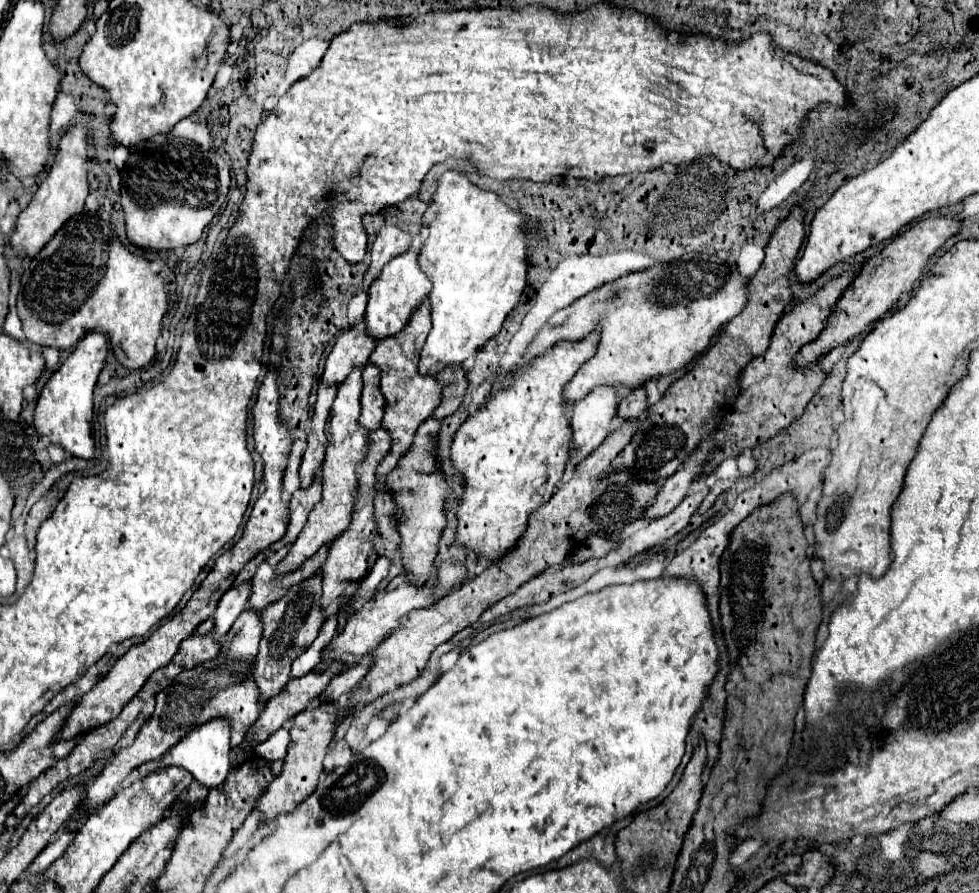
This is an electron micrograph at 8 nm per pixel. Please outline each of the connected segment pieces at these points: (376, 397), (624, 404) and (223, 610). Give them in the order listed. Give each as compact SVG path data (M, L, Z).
M366 364L362 368L362 414L358 418L358 424L364 424L366 430L380 428L382 414L384 414L384 396L380 392L380 374L374 364Z
M636 388L618 404L618 418L622 418L622 420L638 420L644 414L646 408L648 408L648 404L646 404L644 388Z
M250 582L248 584L240 584L236 588L230 588L220 598L218 608L214 612L214 630L212 630L214 640L220 640L230 630L230 626L236 620L236 616L240 616L242 610L246 608L248 596L250 596Z

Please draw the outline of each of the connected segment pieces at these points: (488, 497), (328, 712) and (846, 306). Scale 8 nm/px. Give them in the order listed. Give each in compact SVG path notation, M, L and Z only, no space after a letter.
M592 332L580 342L562 342L548 350L544 356L534 360L534 364L522 368L518 372L512 388L498 388L490 394L486 406L478 408L476 414L468 416L464 426L458 430L454 444L452 444L452 464L456 476L464 484L464 494L458 498L458 526L456 526L456 540L458 548L472 550L478 560L498 562L506 556L512 548L516 548L520 536L526 532L528 516L546 504L554 494L556 482L562 478L568 456L570 456L570 422L568 422L568 408L562 404L564 386L574 378L578 368L590 360L596 352L598 332Z
M324 702L316 708L308 708L294 716L294 726L290 728L290 744L282 772L274 782L266 786L266 792L262 792L258 804L254 806L256 812L260 812L262 822L270 822L278 814L292 812L300 802L304 802L316 790L316 784L324 772L322 760L334 738L334 728L336 728L336 708L330 702Z
M952 216L926 218L926 220L916 222L904 234L900 234L880 254L872 256L862 266L858 276L854 278L854 284L850 284L850 288L846 288L846 292L840 296L840 300L838 300L838 304L836 304L836 308L834 308L824 332L814 342L802 346L802 350L794 358L794 368L806 368L810 364L816 364L824 354L828 354L834 348L846 344L850 338L854 338L856 334L866 330L868 324L872 324L878 318L882 318L900 300L902 294L908 294L912 290L914 280L920 278L922 268L926 266L930 256L938 248L942 248L944 242L950 236L954 236L958 230L960 230L960 222L956 218L952 218Z

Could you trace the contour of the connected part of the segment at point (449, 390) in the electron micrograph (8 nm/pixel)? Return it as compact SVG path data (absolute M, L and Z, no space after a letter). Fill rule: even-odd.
M446 368L436 374L436 380L444 386L442 388L442 402L434 410L434 418L440 420L440 418L446 418L458 410L468 384L466 384L466 372L462 368L456 368L456 370Z

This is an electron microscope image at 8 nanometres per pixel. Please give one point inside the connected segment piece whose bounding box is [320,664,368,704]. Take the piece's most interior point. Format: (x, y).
(345, 681)

